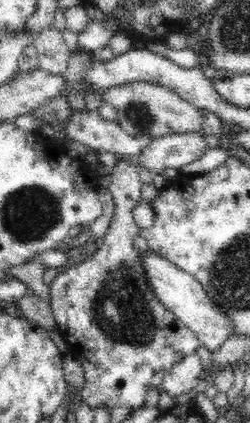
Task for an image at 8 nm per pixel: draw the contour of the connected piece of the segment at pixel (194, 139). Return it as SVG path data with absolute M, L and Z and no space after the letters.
M194 132L168 134L154 137L136 160L152 174L161 174L168 168L179 170L185 164L196 162L206 154L208 147L202 135Z

